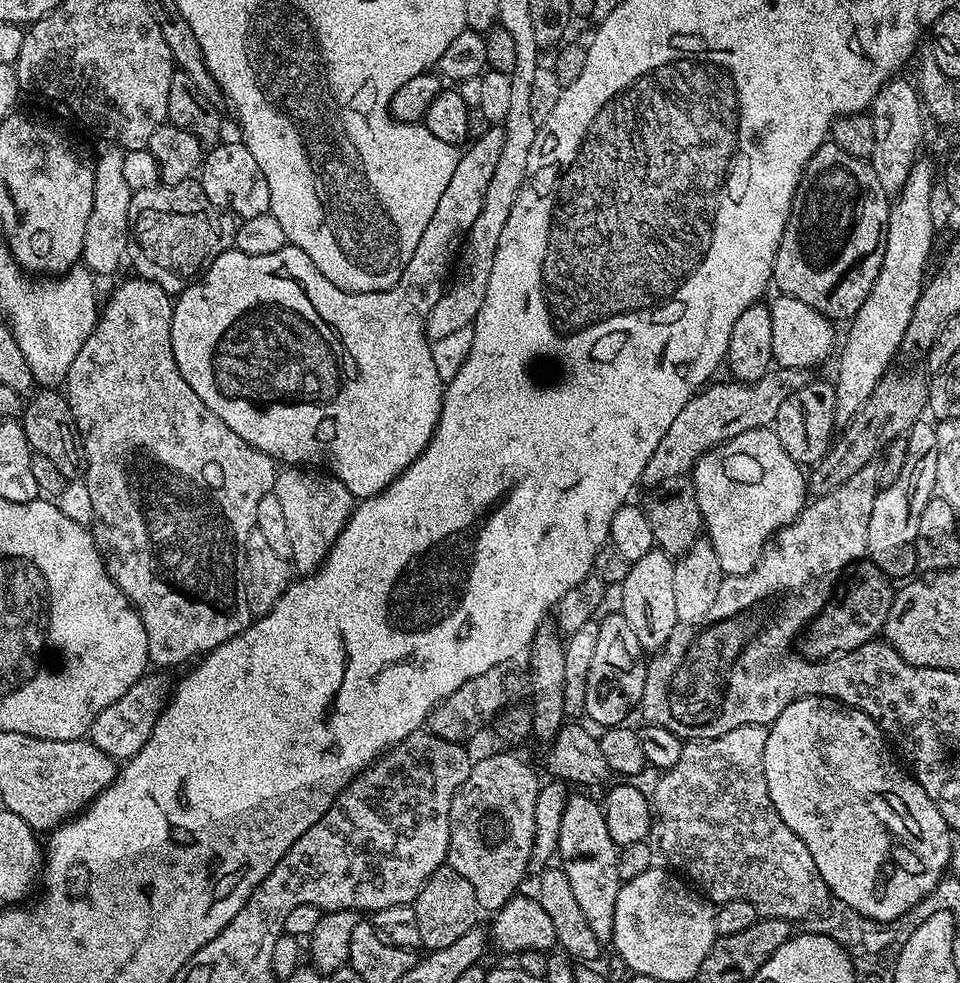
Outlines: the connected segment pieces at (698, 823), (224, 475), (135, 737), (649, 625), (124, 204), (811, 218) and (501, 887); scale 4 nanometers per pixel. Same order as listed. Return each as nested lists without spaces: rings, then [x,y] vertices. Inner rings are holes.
[[[747,724],[718,738],[687,741],[678,762],[661,775],[663,777],[657,782],[656,789],[650,792],[650,800],[658,821],[658,832],[660,828],[660,848],[665,858],[713,905],[742,898],[755,906],[757,913],[765,919],[776,917],[799,922],[825,909],[830,893],[806,842],[785,826],[774,802],[770,802],[763,766],[767,737],[768,731],[763,725]]]
[[[143,278],[131,279],[122,281],[113,290],[108,305],[105,308],[103,305],[99,313],[96,329],[89,334],[86,342],[82,342],[66,377],[66,399],[74,416],[88,416],[88,412],[92,412],[92,416],[96,416],[96,424],[100,424],[100,444],[84,446],[84,456],[87,458],[84,481],[94,506],[94,520],[90,534],[101,553],[108,576],[123,590],[124,596],[131,601],[140,615],[143,628],[146,630],[149,661],[153,665],[161,664],[162,667],[168,668],[171,664],[180,664],[183,660],[190,659],[191,656],[203,657],[230,638],[234,638],[239,632],[243,632],[252,623],[254,617],[250,614],[250,606],[246,606],[246,590],[242,582],[244,547],[246,538],[256,526],[258,502],[262,502],[265,494],[275,489],[278,468],[271,456],[250,447],[245,440],[238,438],[238,434],[234,434],[234,430],[230,430],[230,426],[226,426],[226,422],[222,422],[222,418],[218,418],[218,414],[211,412],[206,402],[202,402],[202,398],[194,394],[186,378],[182,378],[172,349],[174,300],[173,297],[168,297],[169,289],[163,283],[155,284]],[[140,452],[152,452],[152,456],[156,456],[156,460],[152,460],[152,464],[156,464],[156,528],[136,518],[136,504],[132,504],[132,496],[128,496],[128,488],[124,488],[124,476],[120,476],[124,474],[124,468],[132,468],[132,472],[136,472],[136,456],[140,456]],[[114,456],[120,456],[120,464],[124,464],[124,468],[120,466],[116,468]]]
[[[145,674],[138,682],[134,682],[134,686],[130,686],[130,690],[126,690],[126,694],[122,694],[122,698],[118,698],[118,702],[100,711],[98,718],[94,718],[94,722],[88,727],[87,739],[91,740],[94,746],[98,746],[98,750],[111,756],[113,760],[126,762],[131,756],[138,754],[142,746],[146,746],[154,726],[160,720],[161,712],[164,711],[164,705],[169,699],[170,684],[168,688],[167,678]]]
[[[653,550],[642,554],[642,558],[631,561],[623,579],[619,581],[620,615],[630,622],[638,642],[642,642],[645,653],[655,654],[666,646],[666,638],[674,634],[678,627],[676,619],[678,610],[675,609],[674,598],[674,570],[676,569],[673,557],[667,556],[664,551]]]
[[[108,146],[100,157],[95,157],[94,194],[92,209],[83,221],[82,235],[84,251],[82,253],[83,267],[93,274],[112,272],[128,254],[128,219],[130,218],[130,202],[133,190],[126,184],[123,173],[125,153],[119,147]]]
[[[825,142],[808,159],[807,171],[804,173],[803,180],[800,181],[796,198],[792,201],[792,212],[788,215],[788,225],[784,227],[780,245],[776,248],[771,283],[773,285],[777,284],[780,287],[779,291],[783,295],[793,296],[802,302],[806,302],[806,306],[810,306],[818,314],[827,316],[833,322],[839,322],[839,320],[844,320],[844,322],[851,321],[852,317],[856,315],[856,311],[862,306],[862,302],[866,302],[866,298],[872,293],[872,287],[878,278],[878,270],[882,266],[882,258],[884,257],[884,233],[888,227],[889,207],[889,193],[885,192],[882,182],[878,182],[876,172],[873,170],[871,163],[868,160],[859,160],[850,154],[846,154],[846,150],[842,150],[834,142]]]
[[[500,752],[497,756],[488,756],[485,760],[477,759],[472,765],[466,782],[457,790],[450,810],[450,842],[448,860],[458,874],[462,874],[474,890],[474,898],[479,907],[486,910],[501,908],[507,900],[521,891],[520,883],[524,875],[529,875],[528,863],[532,857],[536,822],[534,810],[540,793],[541,781],[536,780],[532,768],[523,764],[516,756]]]

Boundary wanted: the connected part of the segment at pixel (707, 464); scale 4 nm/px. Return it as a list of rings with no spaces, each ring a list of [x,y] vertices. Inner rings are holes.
[[[772,428],[746,430],[746,434],[738,434],[738,438],[711,448],[696,461],[690,473],[690,484],[700,507],[706,538],[714,546],[714,554],[718,554],[718,562],[725,576],[750,574],[765,555],[764,547],[767,544],[769,547],[776,533],[787,524],[794,523],[806,507],[805,473],[801,465],[796,464],[790,454],[786,454],[782,442],[778,442],[778,434]]]

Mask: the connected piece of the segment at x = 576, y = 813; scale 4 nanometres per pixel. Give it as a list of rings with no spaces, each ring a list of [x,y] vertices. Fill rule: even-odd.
[[[569,795],[562,814],[558,856],[565,860],[562,867],[566,878],[570,878],[570,890],[574,890],[574,899],[586,914],[586,922],[590,922],[594,938],[602,946],[611,945],[616,935],[616,903],[622,881],[618,846],[610,838],[610,830],[606,830],[604,810],[597,801],[595,804],[588,796]]]

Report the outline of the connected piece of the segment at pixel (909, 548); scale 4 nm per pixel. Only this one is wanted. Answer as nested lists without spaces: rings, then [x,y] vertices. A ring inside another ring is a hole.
[[[921,418],[906,433],[908,449],[904,452],[904,465],[896,476],[896,481],[889,488],[881,487],[876,493],[874,514],[870,514],[867,555],[885,572],[889,578],[896,576],[911,577],[917,571],[916,539],[918,538],[918,521],[926,502],[937,491],[938,474],[938,438],[936,424],[931,419]]]

